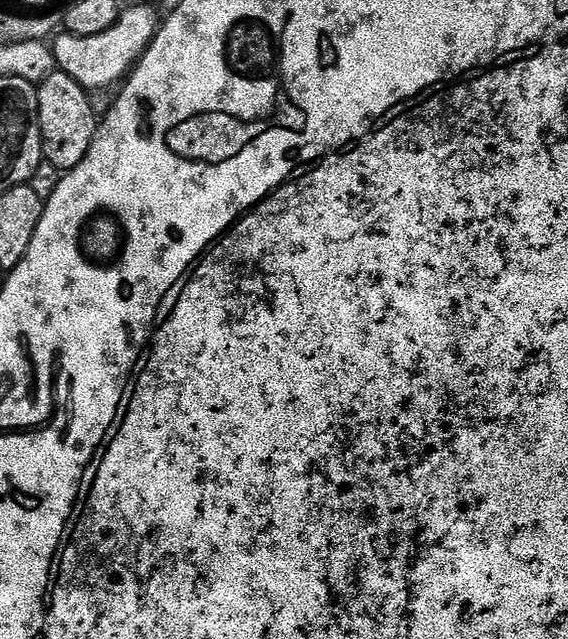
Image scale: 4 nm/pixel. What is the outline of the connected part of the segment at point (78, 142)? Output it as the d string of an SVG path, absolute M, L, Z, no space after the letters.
M54 69L37 86L39 100L39 124L41 125L41 148L44 161L55 164L62 172L74 170L87 156L91 140L99 125L99 114L93 111L90 91L84 90L71 76L62 70Z

